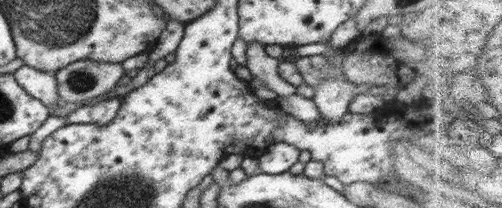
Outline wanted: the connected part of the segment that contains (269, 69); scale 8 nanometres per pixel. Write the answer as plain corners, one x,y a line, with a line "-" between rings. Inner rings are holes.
259,42
247,43
245,66
250,70
253,78
260,80
268,90
276,92
278,98
296,93
296,87
278,74
281,59
270,57
264,48
265,45

